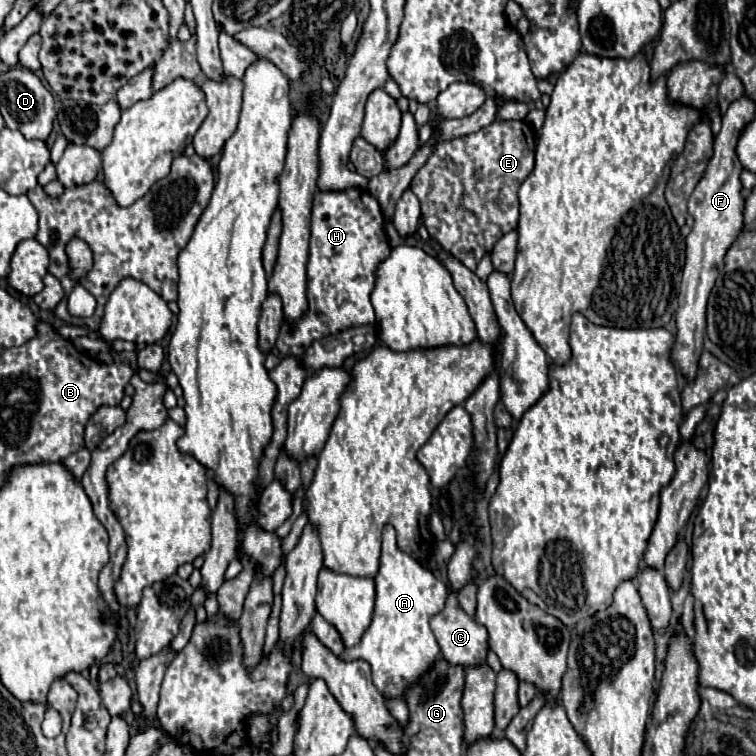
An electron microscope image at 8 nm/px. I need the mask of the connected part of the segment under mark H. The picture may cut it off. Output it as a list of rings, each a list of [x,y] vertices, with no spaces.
[[[347,188],[347,190],[325,190],[315,192],[313,208],[311,208],[311,242],[309,242],[309,260],[307,260],[307,312],[295,322],[287,322],[281,326],[277,348],[283,356],[301,356],[311,342],[325,338],[327,334],[337,334],[339,330],[347,330],[351,326],[375,324],[375,312],[371,306],[371,290],[375,288],[375,270],[381,260],[387,258],[391,246],[385,234],[385,218],[379,202],[367,194],[363,188]]]

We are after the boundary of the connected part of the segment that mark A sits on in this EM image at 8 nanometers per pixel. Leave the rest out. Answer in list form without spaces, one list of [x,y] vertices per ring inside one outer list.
[[[385,526],[379,572],[375,576],[375,592],[375,612],[369,628],[361,636],[359,644],[344,650],[339,657],[345,661],[367,660],[371,664],[377,690],[383,696],[401,698],[403,688],[421,678],[421,674],[425,674],[439,656],[439,646],[429,628],[429,620],[443,610],[447,588],[415,558],[399,550],[395,530],[391,526]]]

